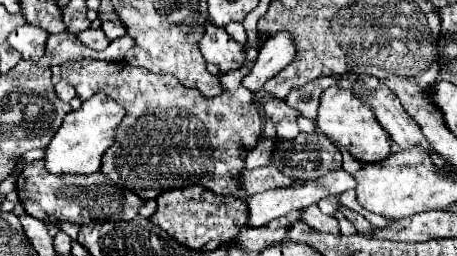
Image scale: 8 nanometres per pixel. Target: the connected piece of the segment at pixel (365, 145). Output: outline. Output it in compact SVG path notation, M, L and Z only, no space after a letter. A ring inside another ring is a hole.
M330 87L322 93L318 117L314 119L314 125L318 127L318 133L326 135L336 147L344 147L360 163L382 161L388 153L394 151L394 143L390 141L386 131L378 125L372 111L360 99L356 99L350 91L340 87Z

